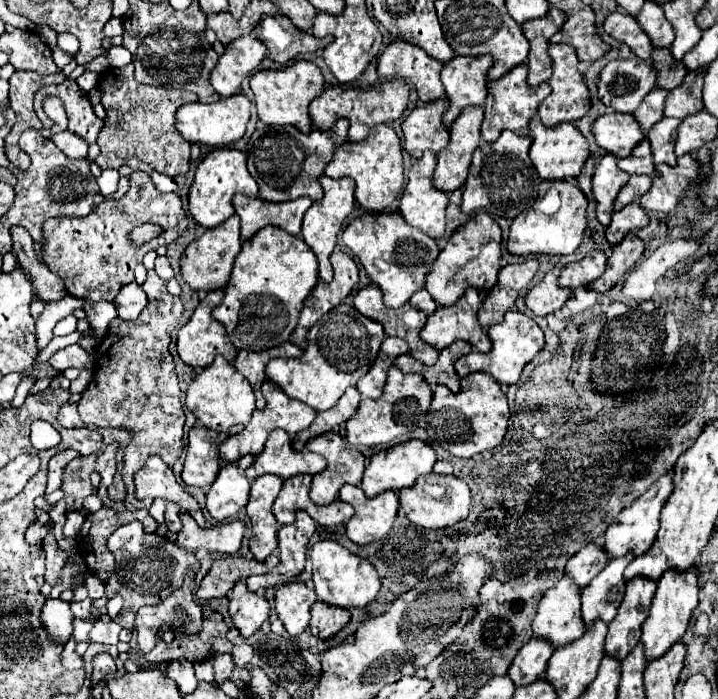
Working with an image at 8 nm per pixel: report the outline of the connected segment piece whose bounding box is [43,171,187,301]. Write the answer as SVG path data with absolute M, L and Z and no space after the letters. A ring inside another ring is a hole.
M133 173L131 175L131 189L129 193L119 199L119 201L113 201L113 199L105 199L103 203L99 203L95 207L95 211L85 217L85 219L75 219L75 217L53 217L53 219L47 219L45 225L43 225L43 261L45 265L63 279L67 291L73 295L73 297L79 297L79 299L89 299L89 301L113 301L119 293L119 289L131 281L135 281L135 275L133 275L133 269L135 265L141 263L143 255L149 253L149 251L155 251L157 247L161 245L169 245L173 243L187 227L187 215L183 211L183 205L181 205L181 199L179 195L175 193L159 193L151 179L145 175L145 173ZM141 223L155 223L161 227L161 233L153 239L153 241L147 241L143 245L137 245L129 239L133 227L141 225Z

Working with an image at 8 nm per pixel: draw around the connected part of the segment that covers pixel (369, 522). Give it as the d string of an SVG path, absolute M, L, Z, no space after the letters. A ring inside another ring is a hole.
M345 485L341 487L339 497L355 509L355 515L347 523L347 537L355 545L369 545L391 531L399 511L397 493L383 491L381 495L369 499L363 495L361 487Z

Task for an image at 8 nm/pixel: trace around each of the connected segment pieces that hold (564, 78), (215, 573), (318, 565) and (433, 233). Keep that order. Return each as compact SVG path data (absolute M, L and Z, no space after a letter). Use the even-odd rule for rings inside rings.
M551 45L549 47L549 55L553 59L553 77L549 79L551 85L551 95L541 103L539 107L539 117L545 123L545 127L557 127L557 123L575 123L577 119L581 119L583 115L587 115L589 107L591 107L591 99L589 99L589 91L587 85L583 81L583 75L579 73L577 65L577 53L575 47L569 45Z
M247 557L217 559L209 569L209 573L205 575L205 579L201 581L197 589L197 597L201 601L221 599L237 581L245 581L249 575L255 575L255 573L267 573L265 563L247 559Z
M319 541L311 549L311 561L313 561L313 583L319 601L353 611L363 609L377 597L381 581L375 567L367 559L361 559L351 551L347 551L343 545L335 541Z
M425 151L423 157L419 161L415 161L415 165L409 171L409 179L407 179L407 187L405 193L401 197L401 213L405 217L405 221L413 227L419 227L425 235L433 237L433 239L441 239L445 233L445 209L449 203L447 193L437 191L433 187L433 171L435 171L435 153L433 151Z

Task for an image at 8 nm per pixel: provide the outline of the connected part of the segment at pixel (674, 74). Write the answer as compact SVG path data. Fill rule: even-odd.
M655 47L651 53L651 61L657 71L657 85L663 89L677 87L683 81L683 77L687 75L683 61L673 59L673 55L667 47Z

